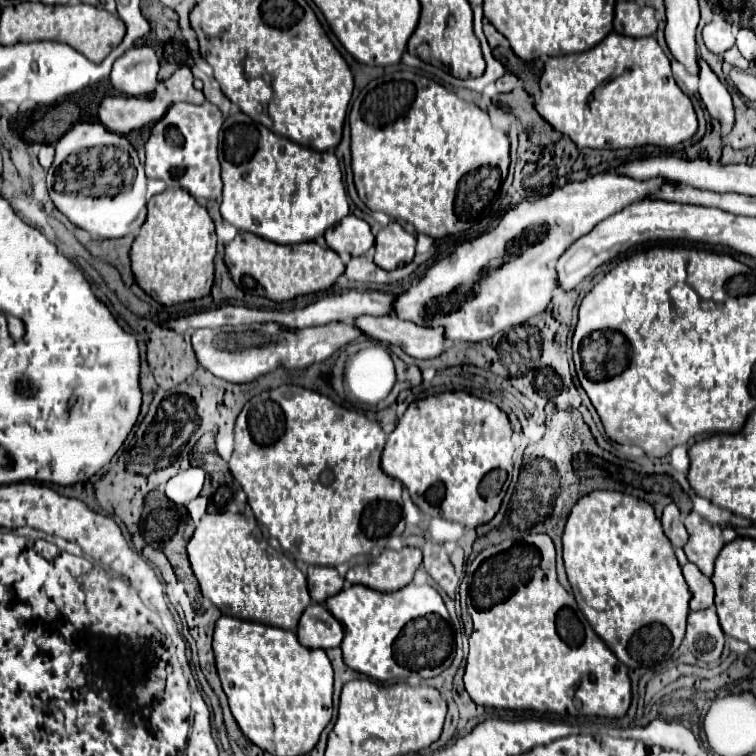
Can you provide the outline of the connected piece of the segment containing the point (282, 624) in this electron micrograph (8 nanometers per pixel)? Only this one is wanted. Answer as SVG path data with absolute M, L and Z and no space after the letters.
M225 512L206 513L191 542L187 544L187 554L195 572L195 578L199 580L201 592L205 598L209 598L223 614L235 616L241 620L255 620L261 624L271 624L277 628L297 628L299 616L303 610L311 604L311 596L307 590L307 580L301 574L301 570L295 566L291 558L287 558L283 552L277 552L265 538L255 518L247 518L240 513Z

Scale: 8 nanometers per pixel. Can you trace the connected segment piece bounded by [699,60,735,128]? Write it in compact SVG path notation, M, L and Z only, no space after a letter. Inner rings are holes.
M699 60L699 64L701 64L699 94L701 94L701 100L703 100L705 108L707 108L707 112L721 126L733 128L733 124L735 124L735 108L733 108L733 100L731 100L729 90L721 84L717 74L707 66L705 60Z

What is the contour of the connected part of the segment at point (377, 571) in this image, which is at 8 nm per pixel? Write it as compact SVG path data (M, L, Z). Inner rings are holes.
M407 546L407 548L401 548L399 552L385 550L377 558L367 558L363 564L351 566L345 578L351 584L363 584L363 586L373 588L373 590L379 590L379 592L393 592L393 590L401 590L403 586L407 586L413 580L413 574L419 568L421 560L423 560L423 556L421 556L421 550L419 548Z

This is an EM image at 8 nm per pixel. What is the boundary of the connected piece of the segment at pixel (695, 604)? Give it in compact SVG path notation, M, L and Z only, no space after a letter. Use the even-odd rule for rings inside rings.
M687 562L683 566L683 576L687 580L689 592L691 592L691 610L705 610L705 608L713 608L713 584L707 576L703 576L703 572L699 572L699 568L691 562Z

